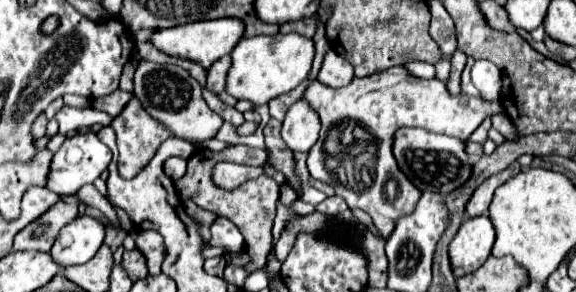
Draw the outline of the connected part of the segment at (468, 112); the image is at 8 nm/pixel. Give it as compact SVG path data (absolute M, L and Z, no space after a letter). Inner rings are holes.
M403 66L365 78L355 76L347 86L341 88L329 88L319 80L313 80L303 94L303 100L313 106L323 124L319 142L309 150L307 156L311 176L329 184L335 194L349 204L349 208L365 210L373 218L373 224L383 238L391 236L397 220L411 214L421 198L421 192L399 170L391 154L391 134L399 126L419 126L431 132L467 140L485 116L497 112L505 115L501 100L487 102L467 94L451 96L439 78L415 78L407 74ZM337 134L341 140L341 152L339 156L329 156L327 144L337 144ZM389 180L397 182L395 200L389 200L385 192L385 184Z

